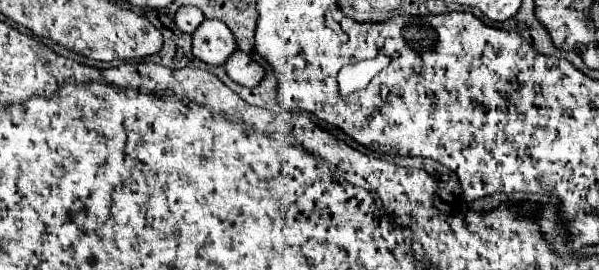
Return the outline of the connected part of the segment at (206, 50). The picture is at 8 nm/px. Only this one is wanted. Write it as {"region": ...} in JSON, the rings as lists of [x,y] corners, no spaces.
{"region":[[[205,19],[193,33],[193,55],[209,65],[223,65],[235,49],[231,29],[219,19]]]}

